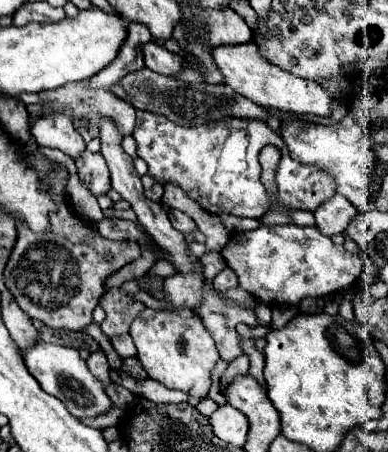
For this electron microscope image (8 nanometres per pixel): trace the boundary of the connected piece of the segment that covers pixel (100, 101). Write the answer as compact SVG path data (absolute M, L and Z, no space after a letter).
M81 81L81 83L71 83L71 85L63 85L63 87L55 89L55 91L43 91L43 93L39 93L39 95L41 95L41 99L43 99L41 105L49 105L49 109L47 109L45 113L55 113L55 111L59 111L59 109L65 107L65 105L73 107L75 127L77 127L77 131L81 133L81 137L85 139L85 143L89 143L91 139L95 139L95 137L99 135L99 115L101 115L101 113L107 115L107 117L111 117L111 119L115 119L115 123L117 123L117 127L119 127L119 131L121 131L123 135L133 135L135 119L137 119L135 107L131 107L131 103L119 99L119 97L113 95L113 93L87 89L87 83L85 83L85 81Z

